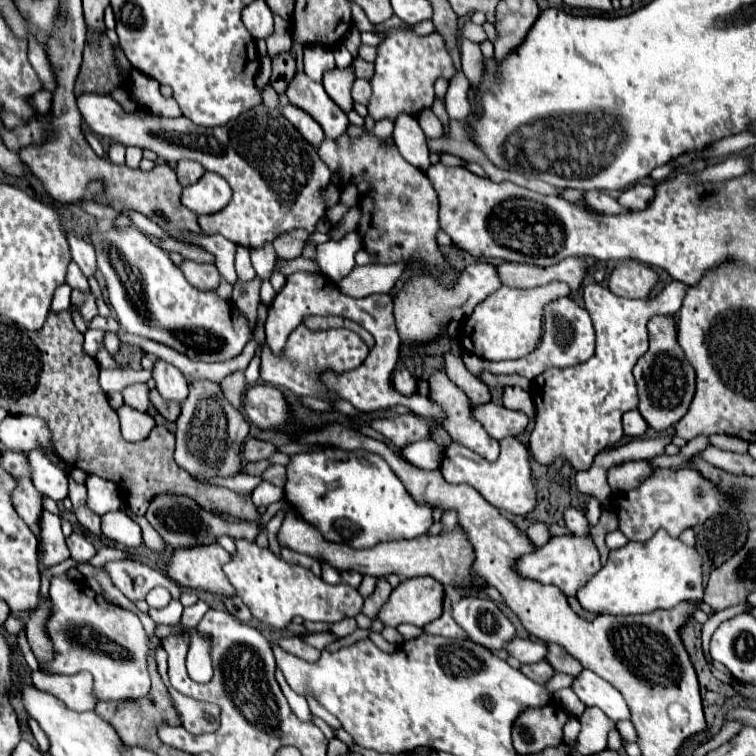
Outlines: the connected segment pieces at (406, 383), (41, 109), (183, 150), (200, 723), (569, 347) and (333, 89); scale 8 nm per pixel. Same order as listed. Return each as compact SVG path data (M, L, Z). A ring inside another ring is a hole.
M397 364L397 368L395 368L393 382L395 382L395 388L401 394L405 394L405 396L411 396L417 392L415 376L405 366L401 366L401 364Z
M41 90L39 94L33 94L31 106L35 108L37 114L49 114L51 112L51 98L53 98L53 94L49 90Z
M81 94L77 98L77 106L79 106L79 112L81 112L83 120L87 122L87 126L99 136L107 136L113 142L119 142L123 146L149 148L149 150L157 152L157 156L169 164L177 164L179 160L195 160L205 170L223 176L233 190L233 198L223 210L219 210L215 214L199 216L199 226L205 234L221 234L227 240L231 240L233 244L253 250L253 248L265 246L267 242L273 242L279 234L291 232L297 228L303 228L309 234L313 234L317 230L317 222L325 216L327 206L325 206L321 192L331 182L331 170L319 158L317 148L313 144L309 144L287 118L283 118L279 108L267 108L267 106L259 104L255 108L247 110L245 114L241 114L239 118L229 120L223 126L205 128L205 126L195 126L191 120L187 120L183 116L163 118L163 116L155 116L151 112L143 112L143 114L125 112L121 108L121 104L115 102L111 96Z
M169 690L169 692L175 702L175 708L179 710L179 716L183 718L183 726L191 730L191 734L207 734L219 728L219 714L221 714L219 706L197 702L195 698L179 694L177 690ZM205 714L211 714L213 722L207 722Z
M565 296L545 306L543 336L535 352L519 360L507 360L507 362L487 362L487 360L481 360L479 356L473 356L471 352L463 352L463 362L467 370L471 370L471 374L475 376L479 376L483 370L491 370L493 374L519 374L529 380L535 380L539 374L543 374L549 368L565 368L565 366L587 362L593 356L593 348L595 348L595 330L593 330L589 312Z
M353 64L347 66L347 68L325 70L321 82L323 82L325 92L331 96L331 100L333 100L343 112L349 112L349 110L353 108L353 100L351 100L351 86L353 86L353 82L355 82Z

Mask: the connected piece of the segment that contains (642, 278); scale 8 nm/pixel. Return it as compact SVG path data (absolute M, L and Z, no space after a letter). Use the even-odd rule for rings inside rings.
M631 260L613 270L609 280L609 290L625 298L647 298L649 290L657 282L657 274L645 264Z

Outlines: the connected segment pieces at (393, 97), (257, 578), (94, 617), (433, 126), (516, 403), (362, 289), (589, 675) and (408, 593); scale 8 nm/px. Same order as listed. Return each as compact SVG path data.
M387 28L383 42L377 46L375 74L371 78L373 98L369 102L369 114L375 120L389 118L397 120L399 114L419 116L423 108L433 106L433 84L437 78L451 80L455 76L455 66L445 48L445 38L441 34L419 36L411 28Z
M235 540L235 552L223 572L253 618L275 630L285 628L295 616L309 622L341 622L343 618L355 618L363 608L363 596L353 586L327 584L311 570L289 564L269 548L259 548L249 540Z
M67 574L51 578L51 616L47 618L45 632L53 642L53 658L49 662L39 662L39 668L49 674L79 674L89 670L93 674L93 694L97 700L129 700L143 698L149 692L151 680L147 672L147 652L149 652L149 634L143 630L137 614L115 608L97 596L87 584L73 582Z
M423 110L423 114L419 116L419 126L423 128L427 138L441 138L443 136L443 126L431 110Z
M507 386L503 390L502 403L505 408L523 410L529 418L535 418L535 406L531 394L517 386Z
M405 262L397 264L369 264L369 266L355 266L349 276L345 276L339 286L341 292L353 298L365 298L371 294L387 294L401 278L405 270Z
M581 670L581 674L575 676L571 688L585 706L601 708L613 722L629 718L623 696L591 670Z
M407 578L393 590L383 612L379 612L379 620L385 626L399 626L407 622L423 628L443 614L443 598L445 586L435 578Z

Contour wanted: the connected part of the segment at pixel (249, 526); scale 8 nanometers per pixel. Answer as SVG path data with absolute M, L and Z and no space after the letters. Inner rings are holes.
M163 494L163 496L155 498L155 502L151 502L145 518L161 534L161 538L173 548L197 546L197 544L215 544L215 538L221 534L227 534L231 538L251 538L251 540L255 540L255 536L259 534L259 528L255 522L221 520L219 516L213 516L211 512L197 506L195 500L191 500L187 496L173 496L173 494Z

